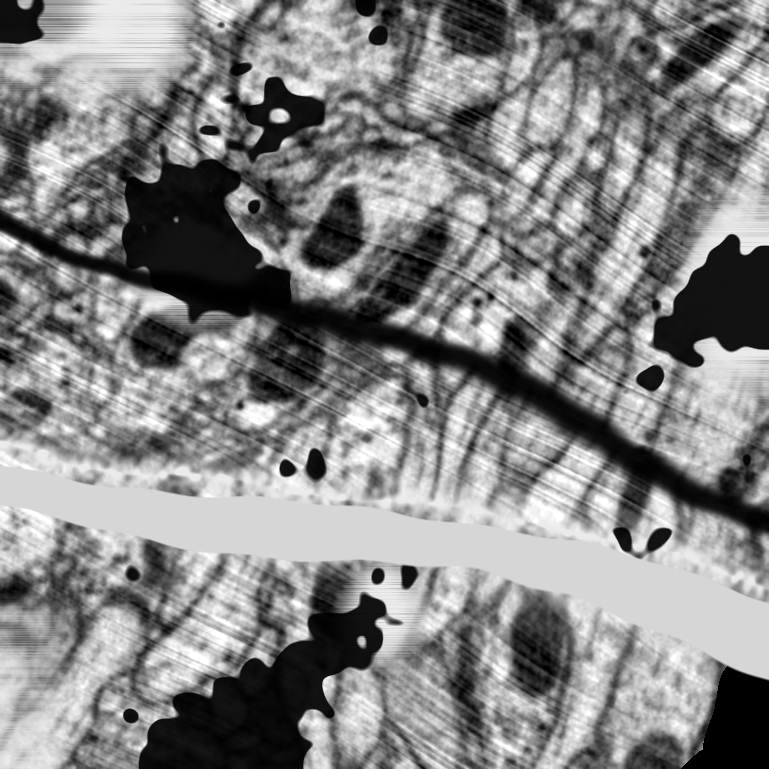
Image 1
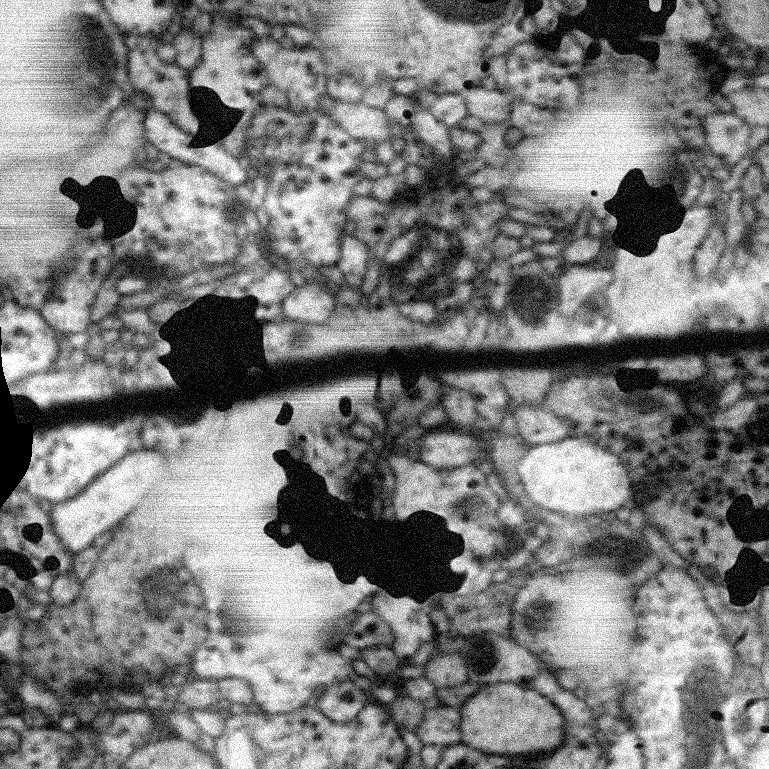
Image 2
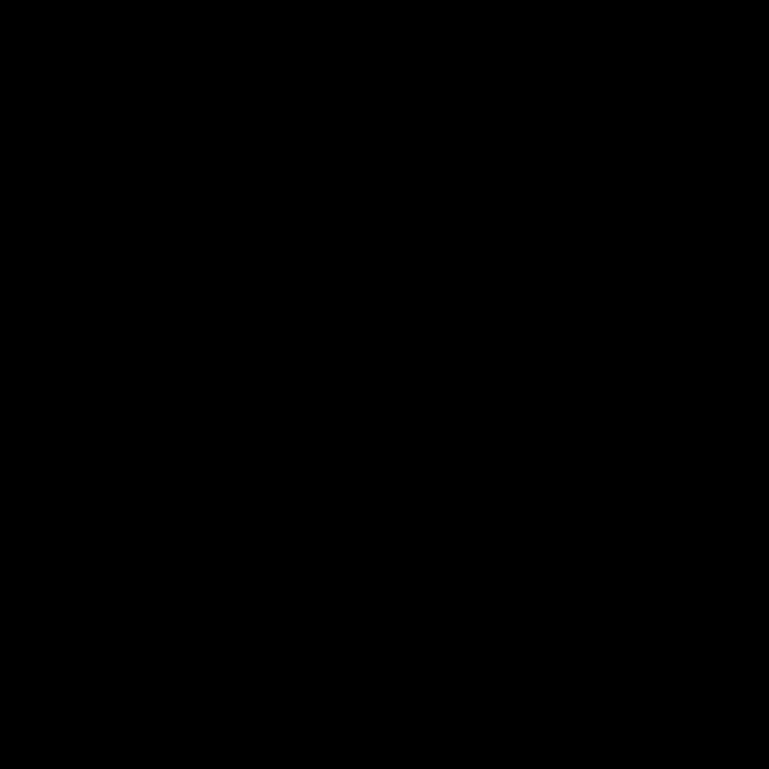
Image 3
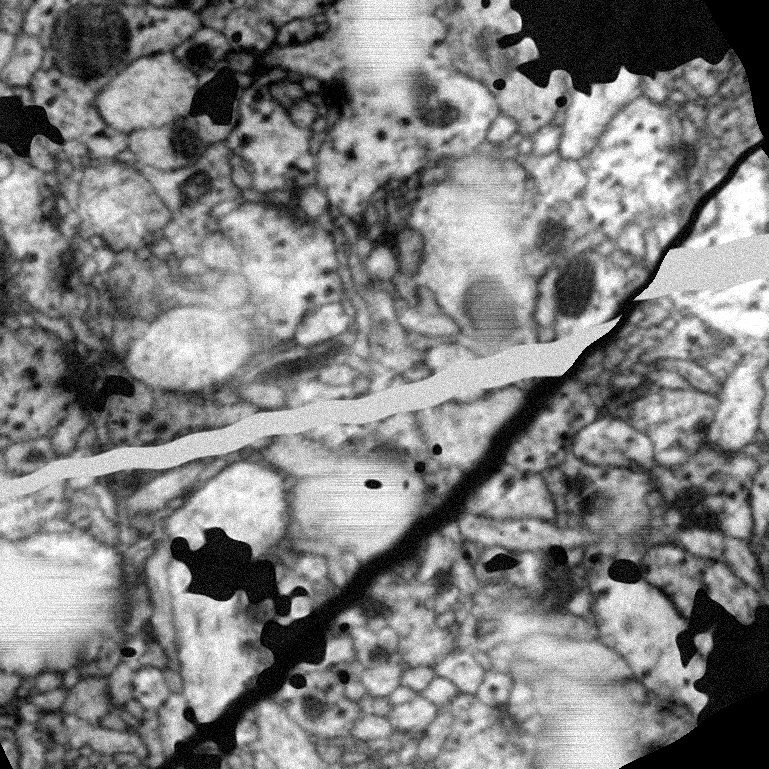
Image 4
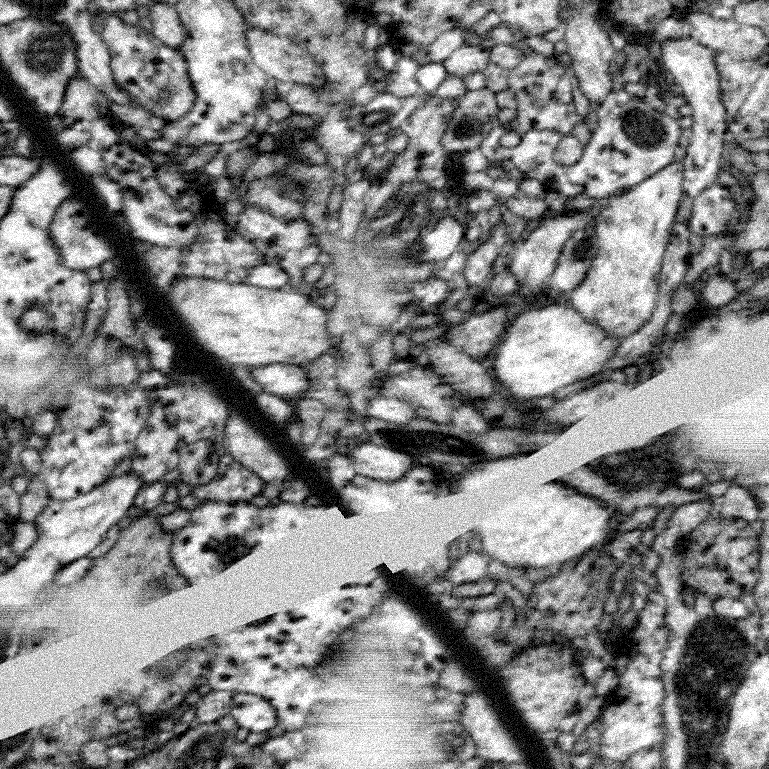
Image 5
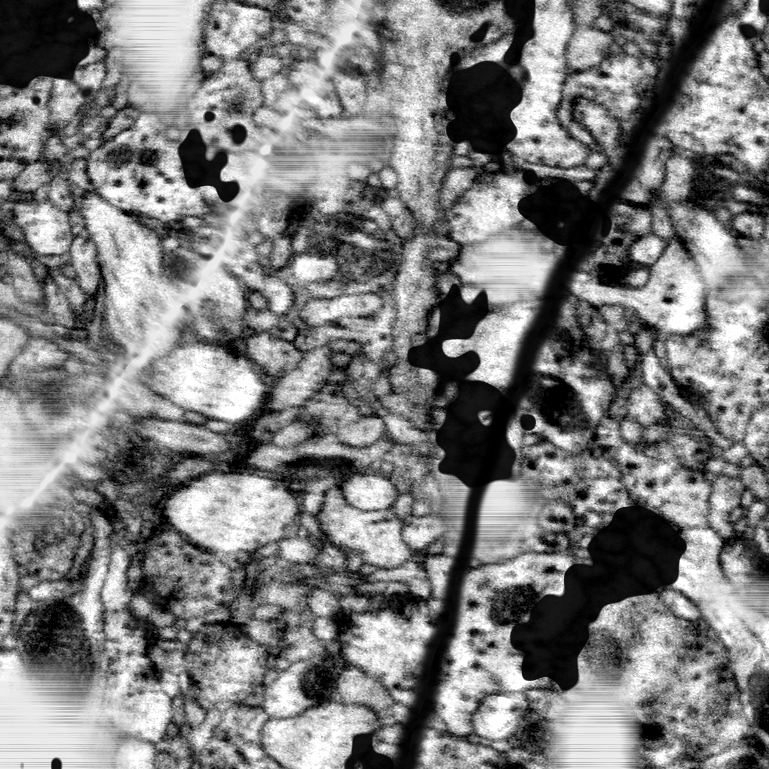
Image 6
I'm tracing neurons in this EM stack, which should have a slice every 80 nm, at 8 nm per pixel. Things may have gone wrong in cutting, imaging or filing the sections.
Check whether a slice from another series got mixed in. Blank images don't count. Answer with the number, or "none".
1

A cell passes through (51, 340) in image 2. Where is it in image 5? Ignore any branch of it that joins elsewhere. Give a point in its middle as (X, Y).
(15, 269)

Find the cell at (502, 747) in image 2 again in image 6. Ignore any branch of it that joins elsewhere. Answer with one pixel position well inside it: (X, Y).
(326, 741)

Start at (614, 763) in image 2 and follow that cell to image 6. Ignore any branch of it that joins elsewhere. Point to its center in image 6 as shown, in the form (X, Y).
(134, 765)

